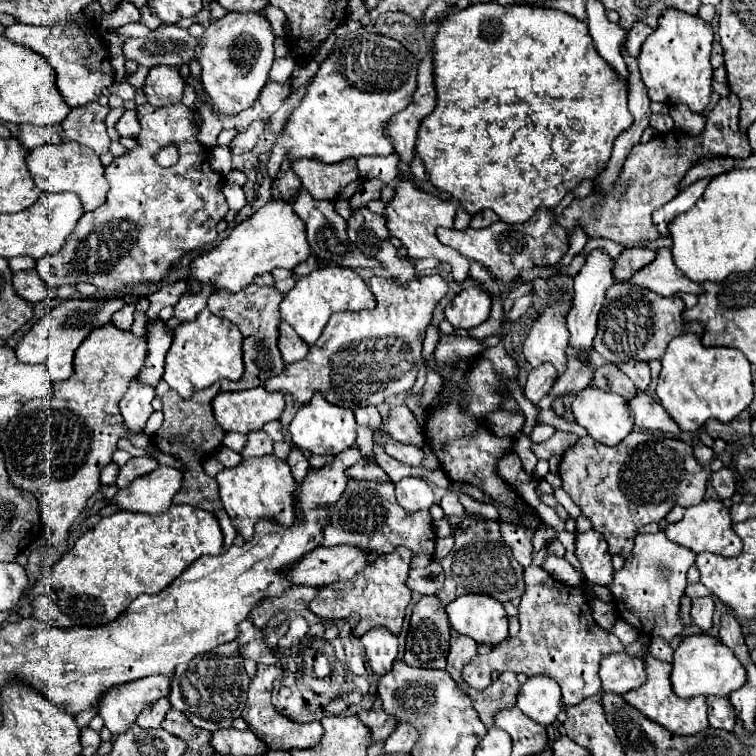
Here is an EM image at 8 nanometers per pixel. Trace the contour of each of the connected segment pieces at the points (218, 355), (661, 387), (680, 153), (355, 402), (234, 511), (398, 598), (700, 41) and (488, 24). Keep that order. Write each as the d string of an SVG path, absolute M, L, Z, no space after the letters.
M204 308L196 316L196 320L174 328L174 342L166 356L162 380L182 398L192 396L196 390L208 388L220 378L240 380L242 374L242 334L230 320L218 318L212 312L208 312L208 308Z
M686 332L676 336L666 348L656 396L684 432L696 432L710 418L730 422L754 400L752 364L736 348L704 346L698 334Z
M728 94L720 98L714 110L706 116L706 128L698 136L690 136L686 132L666 132L656 134L650 142L640 142L626 156L624 168L614 184L614 190L600 196L590 194L586 198L574 198L572 204L556 218L556 224L568 230L568 236L576 226L584 230L588 238L606 238L622 244L624 248L638 248L644 242L652 242L660 238L652 224L652 212L666 202L670 202L680 190L678 184L684 174L696 164L696 160L712 158L712 156L730 156L730 158L748 158L752 148L748 144L748 136L740 132L738 126L740 114L740 98L736 94Z
M374 276L370 280L370 288L376 296L376 308L374 310L360 310L360 312L338 312L332 314L328 320L322 336L316 340L314 346L310 346L310 352L306 358L288 364L282 374L270 378L264 388L270 392L288 392L298 400L300 404L306 404L314 392L320 392L330 404L342 406L342 408L360 408L360 406L378 406L388 396L406 392L414 386L416 374L422 366L422 342L426 328L432 322L432 310L434 306L446 296L448 284L442 276L420 276L414 278L408 288L400 288L392 278Z
M274 454L260 456L260 458L248 458L242 460L236 468L224 468L218 476L218 488L220 488L220 500L224 510L228 512L234 528L238 534L242 534L244 540L252 538L254 524L260 518L272 518L282 526L292 526L294 522L294 490L296 480L290 472L290 466L284 460L278 460Z
M396 548L390 554L378 556L376 562L368 564L352 580L336 582L336 584L320 588L320 594L312 600L310 610L318 618L326 618L326 620L348 618L350 614L358 612L360 622L354 630L354 636L358 636L358 638L374 626L386 626L392 634L400 634L400 628L404 622L404 612L406 612L406 606L410 604L410 596L412 596L410 588L406 586L410 558L412 558L412 552L408 552L408 548Z
M664 8L658 20L658 28L646 38L638 62L642 82L648 88L648 96L654 102L688 104L692 112L702 112L710 102L712 92L712 26L698 16L680 12L676 8Z
M472 4L452 16L448 16L434 38L434 76L436 76L436 92L438 104L430 116L426 116L418 130L416 140L416 154L422 158L426 166L428 180L442 192L452 194L460 202L460 206L470 212L478 214L480 210L494 210L500 220L508 224L520 224L534 216L538 208L556 208L558 202L566 196L566 192L574 190L584 178L598 178L604 172L612 144L620 132L632 126L632 114L628 112L628 84L624 80L616 80L616 72L596 56L596 48L592 48L592 40L588 36L588 26L582 20L568 16L566 12L556 12L552 8L532 8L532 6L512 6L504 8L500 4Z

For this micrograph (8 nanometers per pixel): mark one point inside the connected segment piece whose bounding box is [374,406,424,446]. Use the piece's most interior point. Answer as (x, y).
(400, 425)

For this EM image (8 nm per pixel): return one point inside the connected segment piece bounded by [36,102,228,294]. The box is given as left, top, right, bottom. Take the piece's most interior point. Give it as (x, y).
(152, 216)

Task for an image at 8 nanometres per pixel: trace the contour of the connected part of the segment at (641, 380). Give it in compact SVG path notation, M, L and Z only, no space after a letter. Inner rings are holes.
M630 360L624 364L618 364L618 368L644 392L650 384L650 368L646 362L638 362L638 360Z

